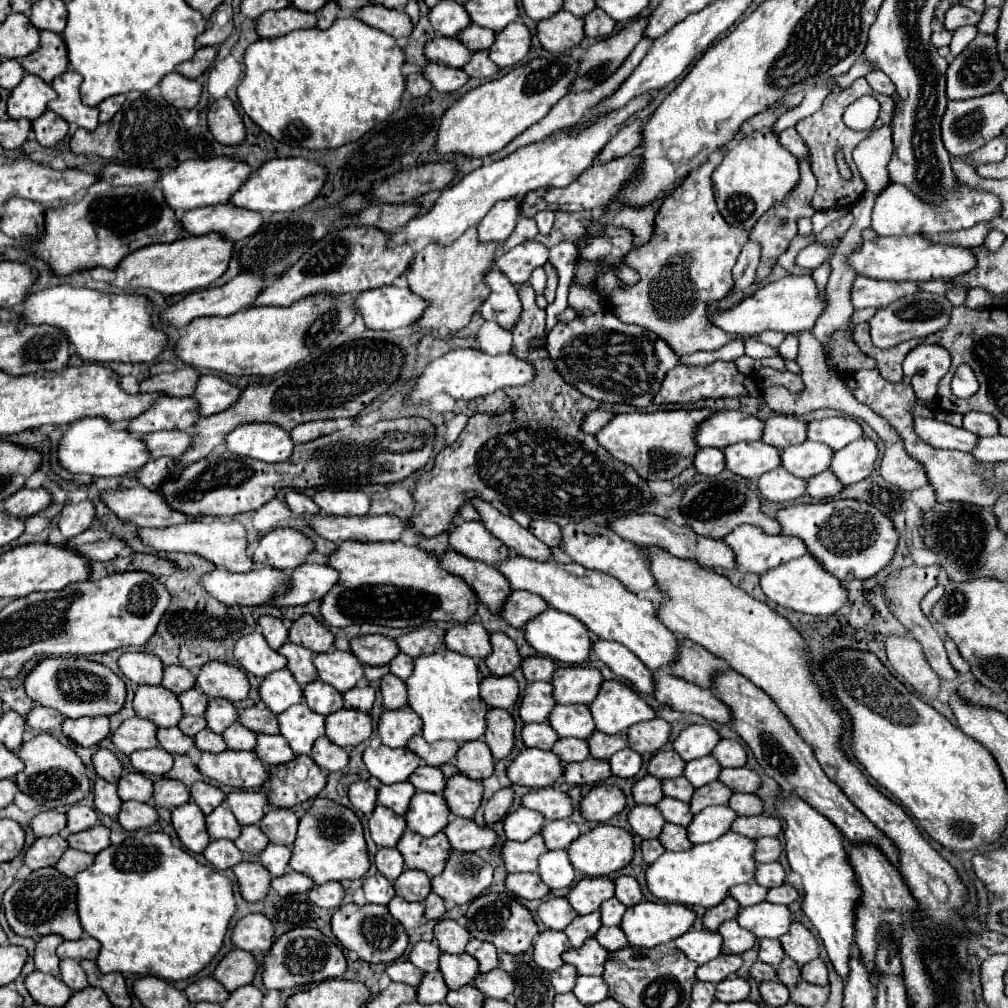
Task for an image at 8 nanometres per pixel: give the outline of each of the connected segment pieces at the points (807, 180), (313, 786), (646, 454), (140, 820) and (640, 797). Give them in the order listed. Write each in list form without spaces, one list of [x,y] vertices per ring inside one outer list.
[[[800,160],[798,164],[800,164],[800,180],[798,180],[796,188],[788,192],[788,198],[784,198],[784,202],[778,202],[776,206],[772,206],[772,210],[766,210],[750,232],[750,238],[762,244],[762,258],[760,258],[760,266],[756,272],[756,280],[764,280],[772,272],[772,266],[776,264],[778,256],[788,248],[788,242],[796,236],[798,218],[812,218],[812,214],[814,214],[814,208],[810,206],[810,198],[816,190],[816,178],[810,170],[808,160]]]
[[[298,756],[288,764],[270,766],[268,772],[268,802],[280,808],[292,808],[312,800],[326,786],[326,774],[310,756]]]
[[[702,408],[702,410],[666,410],[666,412],[648,412],[648,414],[640,414],[640,412],[614,414],[614,418],[606,426],[600,428],[600,432],[596,434],[596,440],[616,460],[632,466],[640,478],[644,478],[644,480],[672,480],[686,466],[692,464],[694,454],[698,452],[698,446],[694,444],[696,428],[710,414],[712,414],[710,408]]]
[[[124,802],[116,820],[122,824],[124,830],[134,832],[152,826],[158,820],[158,812],[154,806],[144,802]]]
[[[648,774],[634,784],[632,794],[634,794],[636,804],[658,804],[664,798],[662,782],[660,782],[660,778]]]

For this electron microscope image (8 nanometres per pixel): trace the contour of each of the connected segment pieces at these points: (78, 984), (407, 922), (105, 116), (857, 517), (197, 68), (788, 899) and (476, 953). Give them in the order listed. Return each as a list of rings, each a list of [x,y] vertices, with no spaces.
[[[62,960],[60,962],[60,972],[62,972],[62,980],[74,990],[82,990],[88,986],[88,978],[80,966],[78,960]]]
[[[396,896],[390,904],[388,904],[390,914],[402,922],[402,926],[406,930],[414,930],[422,924],[422,916],[424,916],[424,904],[420,902],[406,902],[404,898]]]
[[[124,94],[112,96],[112,98],[104,100],[104,102],[98,106],[98,110],[100,110],[100,122],[108,122],[108,120],[120,110],[122,104],[124,104]]]
[[[860,500],[788,506],[776,512],[774,520],[778,520],[782,528],[780,534],[800,538],[806,544],[808,554],[812,554],[818,564],[834,574],[842,584],[856,578],[866,580],[882,570],[892,560],[900,536],[894,524],[882,512]]]
[[[200,48],[192,60],[176,66],[176,72],[186,76],[186,78],[198,78],[202,76],[210,64],[216,60],[216,54],[218,54],[218,48]]]
[[[782,884],[782,886],[776,886],[776,888],[770,888],[766,900],[772,902],[772,904],[792,904],[796,898],[798,898],[798,890],[790,884]]]
[[[470,940],[466,946],[466,952],[472,954],[480,962],[480,972],[490,972],[498,968],[498,950],[496,946],[482,942],[482,940]]]

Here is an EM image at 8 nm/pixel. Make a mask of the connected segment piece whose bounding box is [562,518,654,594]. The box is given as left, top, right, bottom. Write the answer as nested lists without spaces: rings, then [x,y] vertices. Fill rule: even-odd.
[[[588,518],[571,521],[562,528],[562,550],[572,558],[572,562],[618,578],[634,594],[654,586],[654,576],[650,572],[650,566],[648,566],[648,562],[644,562],[644,558],[640,556],[640,550],[636,550],[636,548],[638,546],[634,546],[634,542],[628,542],[628,540],[616,536],[612,530],[608,530],[600,524],[594,524]]]

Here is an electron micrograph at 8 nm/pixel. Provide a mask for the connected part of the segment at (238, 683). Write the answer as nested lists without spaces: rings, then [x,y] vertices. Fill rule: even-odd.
[[[208,662],[202,666],[196,688],[200,688],[210,698],[226,698],[230,702],[244,700],[250,692],[250,682],[246,672],[238,666],[226,662]]]

